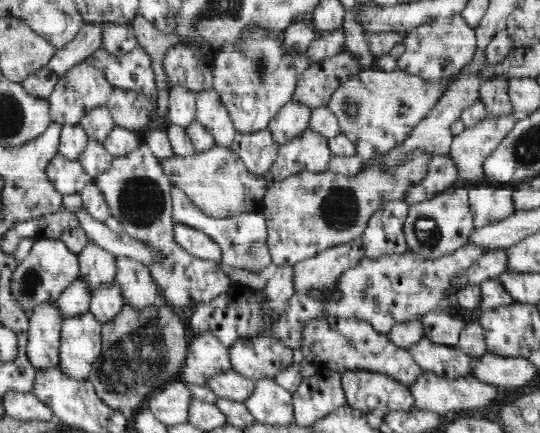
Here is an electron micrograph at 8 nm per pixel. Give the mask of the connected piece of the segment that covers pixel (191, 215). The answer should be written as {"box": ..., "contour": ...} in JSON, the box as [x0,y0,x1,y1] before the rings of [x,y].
{"box":[171,188,273,273],"contour":[[[173,188],[171,190],[174,203],[173,219],[176,224],[190,226],[208,234],[213,241],[221,245],[223,262],[229,266],[247,269],[259,273],[269,264],[273,263],[271,249],[269,249],[269,231],[267,230],[266,219],[261,212],[242,213],[237,217],[213,218],[205,215],[199,208],[196,208],[186,193]]]}

